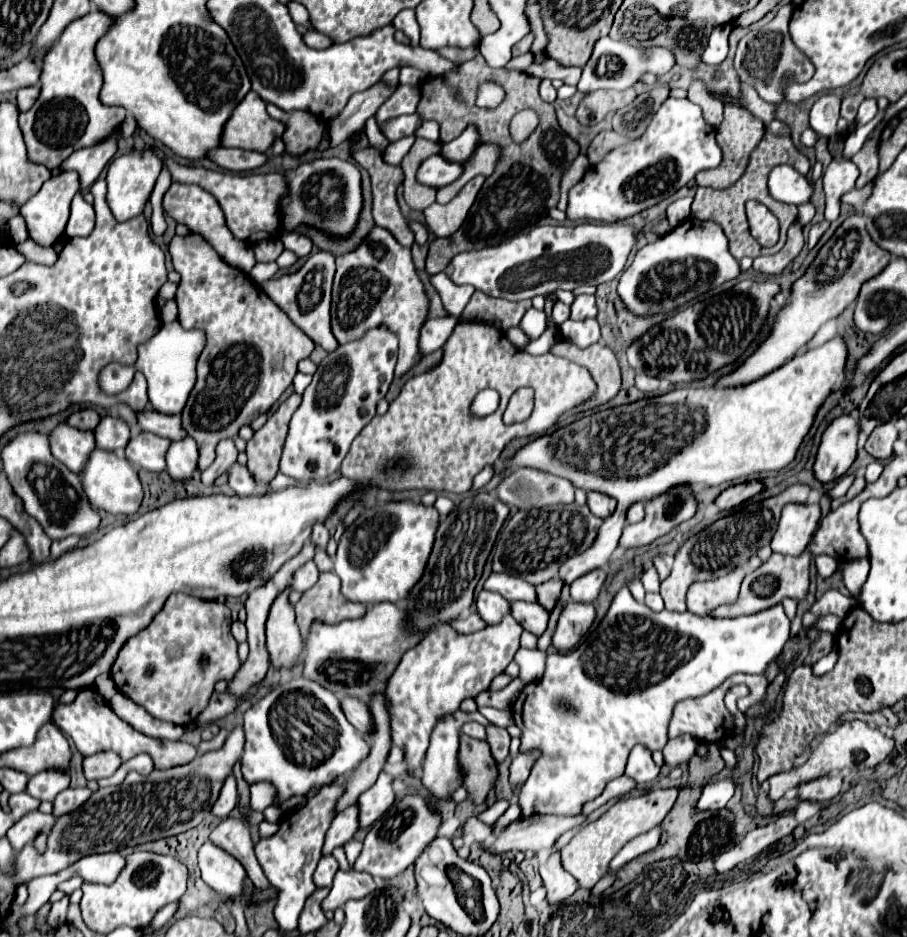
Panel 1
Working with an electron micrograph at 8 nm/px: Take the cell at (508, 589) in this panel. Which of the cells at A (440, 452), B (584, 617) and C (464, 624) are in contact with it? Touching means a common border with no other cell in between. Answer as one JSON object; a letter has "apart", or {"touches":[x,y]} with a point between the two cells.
{"A":"apart","B":"apart","C":"apart"}

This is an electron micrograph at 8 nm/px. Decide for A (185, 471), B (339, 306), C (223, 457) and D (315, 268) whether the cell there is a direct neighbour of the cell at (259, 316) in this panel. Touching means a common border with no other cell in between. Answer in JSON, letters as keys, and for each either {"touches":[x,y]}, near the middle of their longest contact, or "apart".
{"A":{"touches":[197,450]},"B":"apart","C":{"touches":[215,453]},"D":{"touches":[287,315]}}

